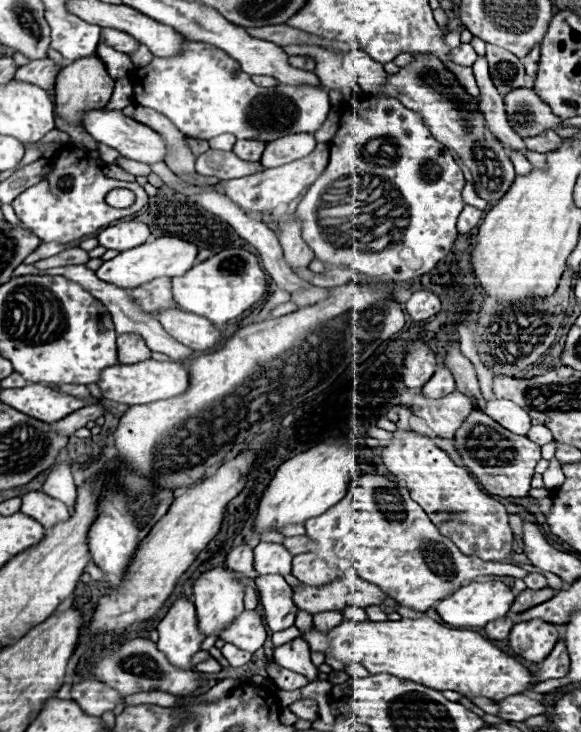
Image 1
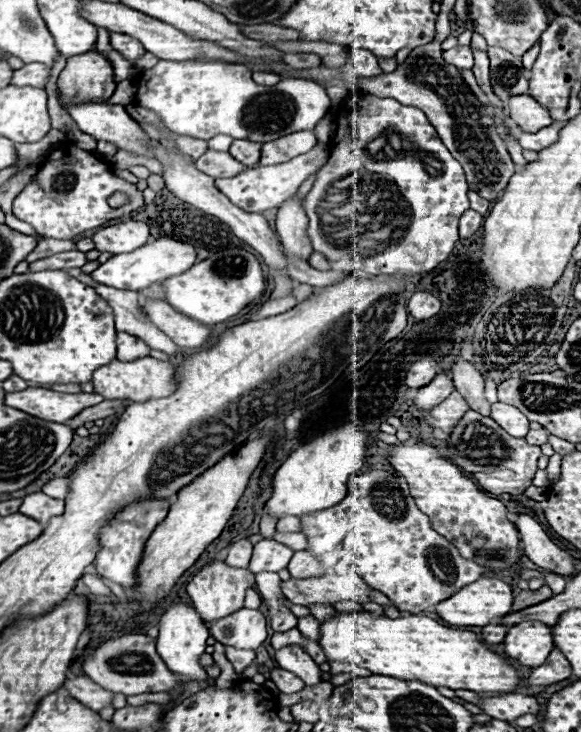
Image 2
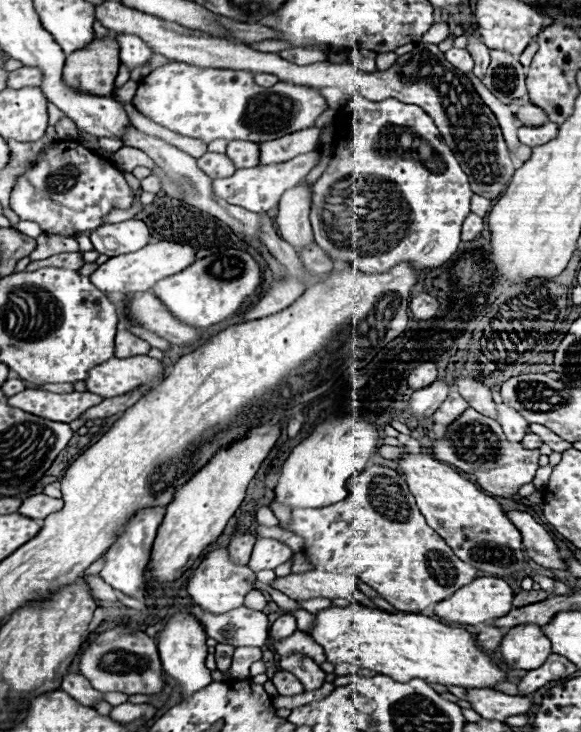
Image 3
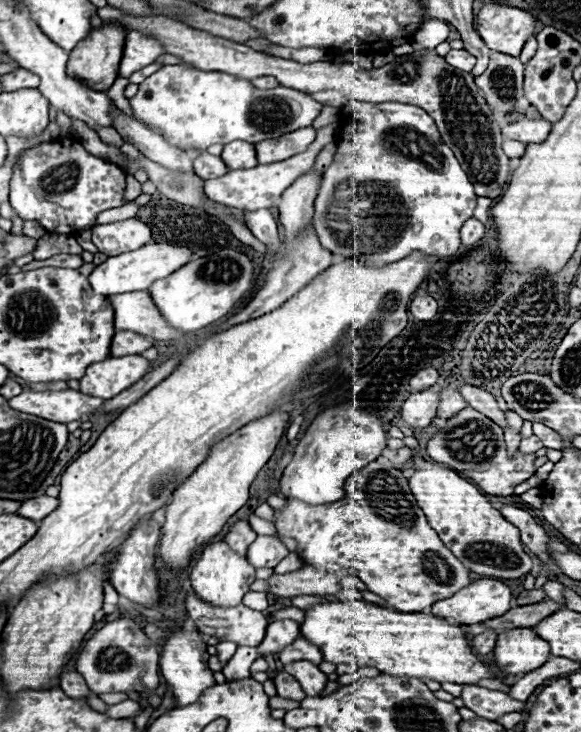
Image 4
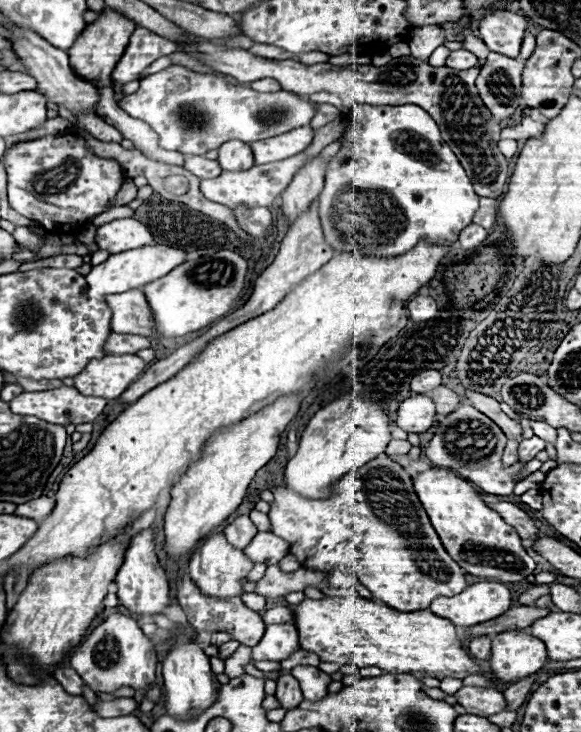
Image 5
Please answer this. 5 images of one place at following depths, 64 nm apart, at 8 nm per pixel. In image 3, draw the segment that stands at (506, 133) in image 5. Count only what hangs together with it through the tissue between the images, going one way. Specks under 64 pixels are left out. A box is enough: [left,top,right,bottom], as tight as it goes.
[516,122,558,146]

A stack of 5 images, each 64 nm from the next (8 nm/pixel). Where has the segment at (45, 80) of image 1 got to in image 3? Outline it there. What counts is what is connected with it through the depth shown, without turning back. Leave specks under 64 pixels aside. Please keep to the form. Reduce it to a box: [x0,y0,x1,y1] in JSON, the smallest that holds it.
[8,66,42,88]

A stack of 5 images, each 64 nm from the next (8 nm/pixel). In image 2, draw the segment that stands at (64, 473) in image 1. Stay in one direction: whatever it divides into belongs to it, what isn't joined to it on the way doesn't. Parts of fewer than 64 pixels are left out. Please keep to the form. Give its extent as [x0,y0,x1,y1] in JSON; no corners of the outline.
[42,476,68,500]

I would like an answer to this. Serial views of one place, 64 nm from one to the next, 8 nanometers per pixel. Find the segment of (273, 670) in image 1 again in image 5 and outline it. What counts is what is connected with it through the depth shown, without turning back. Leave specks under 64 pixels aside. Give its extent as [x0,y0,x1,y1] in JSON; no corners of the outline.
[276,672,304,710]

